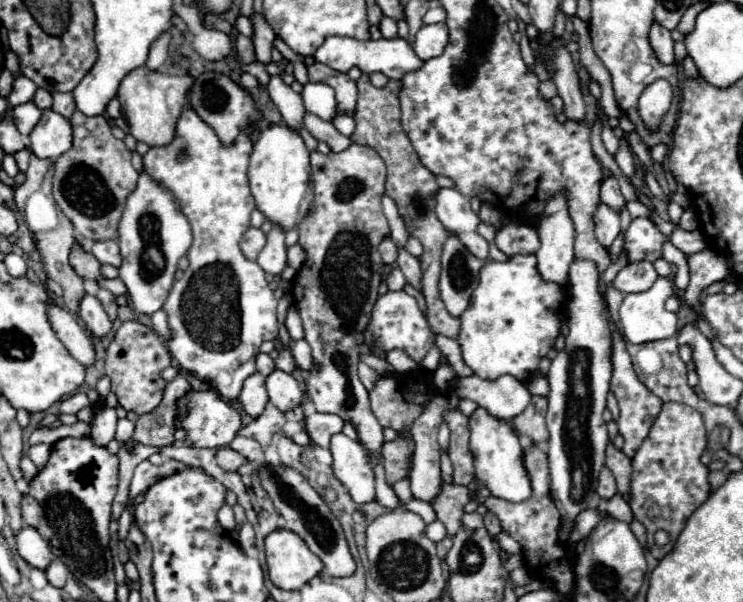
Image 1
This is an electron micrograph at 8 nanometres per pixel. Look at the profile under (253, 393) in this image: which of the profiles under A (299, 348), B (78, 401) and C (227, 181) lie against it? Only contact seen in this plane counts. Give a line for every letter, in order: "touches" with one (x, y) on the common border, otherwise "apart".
A: apart
B: apart
C: touches (243, 384)

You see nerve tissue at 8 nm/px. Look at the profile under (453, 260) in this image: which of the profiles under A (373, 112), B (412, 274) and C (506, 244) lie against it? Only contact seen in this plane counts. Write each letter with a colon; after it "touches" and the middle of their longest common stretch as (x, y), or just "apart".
A: touches (439, 280)
B: apart
C: apart

